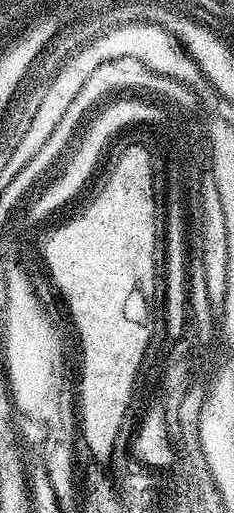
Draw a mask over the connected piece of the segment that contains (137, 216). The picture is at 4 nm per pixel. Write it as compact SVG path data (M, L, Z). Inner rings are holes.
M127 142L121 150L117 152L117 159L109 168L110 176L106 179L106 184L98 191L98 196L94 200L87 202L84 206L84 214L82 219L75 221L74 224L68 225L59 232L57 236L48 239L48 255L52 265L56 267L58 274L58 283L65 289L66 298L74 307L74 316L82 326L82 339L88 344L88 385L84 385L82 396L81 414L84 416L83 421L86 425L81 428L80 439L86 442L86 447L91 451L95 460L106 461L115 454L116 448L120 443L120 436L123 434L124 425L122 422L126 419L126 414L130 411L130 399L135 398L133 375L138 368L138 360L147 358L142 352L142 346L150 345L152 330L150 330L150 302L154 299L154 250L160 247L160 207L154 204L154 159L151 148L144 145L134 145ZM106 439L110 439L110 443L114 447L106 447Z

